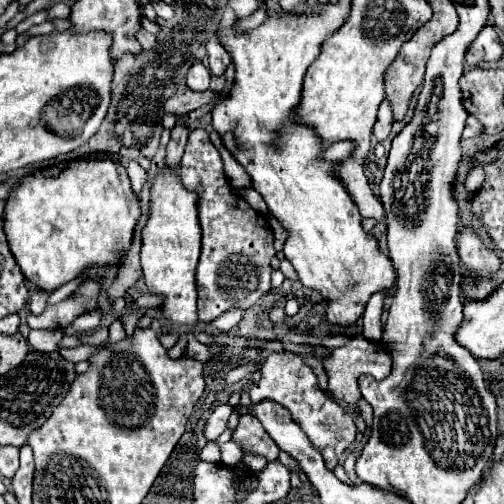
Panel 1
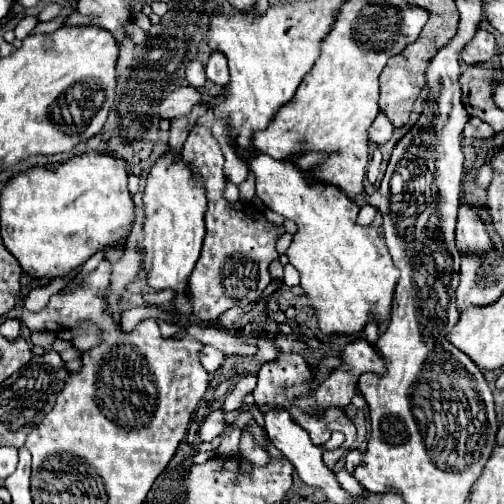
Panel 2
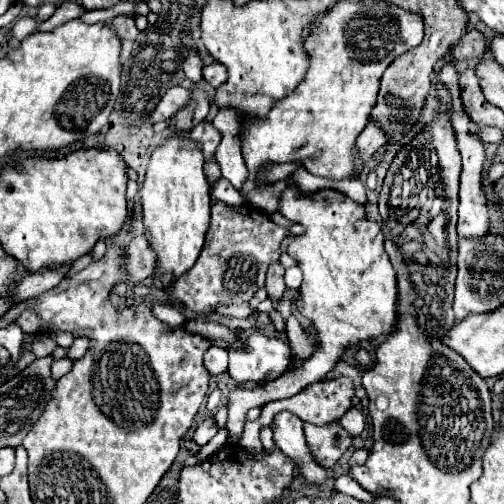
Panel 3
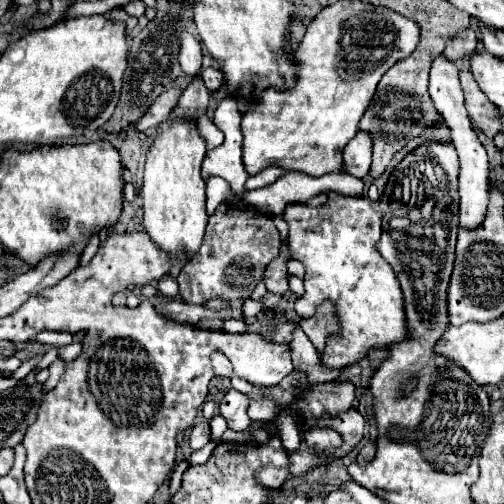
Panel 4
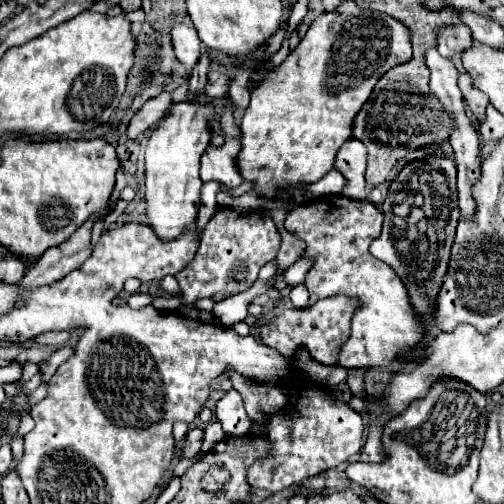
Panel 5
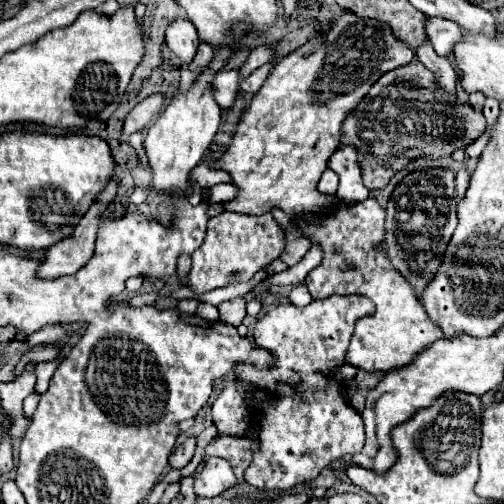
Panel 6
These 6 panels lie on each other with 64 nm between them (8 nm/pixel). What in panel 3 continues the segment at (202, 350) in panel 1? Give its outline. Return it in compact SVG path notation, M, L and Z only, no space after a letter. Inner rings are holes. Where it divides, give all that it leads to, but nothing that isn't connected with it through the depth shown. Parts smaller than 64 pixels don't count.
M211 346L204 354L204 366L211 375L218 375L228 370L228 352Z

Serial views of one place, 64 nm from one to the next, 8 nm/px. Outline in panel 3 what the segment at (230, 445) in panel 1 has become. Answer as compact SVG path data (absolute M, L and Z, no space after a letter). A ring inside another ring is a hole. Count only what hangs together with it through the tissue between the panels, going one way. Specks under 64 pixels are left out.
M290 186L280 198L280 214L290 222L302 224L306 230L292 240L288 254L304 272L296 306L302 316L316 324L320 348L302 364L302 368L286 372L280 376L280 380L260 384L254 390L232 390L226 402L228 432L232 432L232 435L242 433L250 408L298 394L308 384L322 380L340 362L348 348L356 348L364 340L374 340L394 332L398 322L396 274L388 254L384 252L382 228L380 224L368 220L364 206L336 190L320 190L304 196L296 186Z

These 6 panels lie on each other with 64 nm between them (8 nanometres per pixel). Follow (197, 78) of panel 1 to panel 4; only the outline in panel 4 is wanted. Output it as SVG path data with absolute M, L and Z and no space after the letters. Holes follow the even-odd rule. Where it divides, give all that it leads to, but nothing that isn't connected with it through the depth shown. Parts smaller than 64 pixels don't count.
M188 30L180 32L178 62L188 76L196 76L196 72L200 72L202 68L202 46Z

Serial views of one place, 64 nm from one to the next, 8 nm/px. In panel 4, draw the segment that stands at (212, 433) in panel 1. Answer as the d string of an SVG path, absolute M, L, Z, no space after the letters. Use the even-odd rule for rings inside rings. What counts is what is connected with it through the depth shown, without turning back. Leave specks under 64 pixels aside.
M196 424L194 428L192 428L192 434L190 434L190 448L196 452L196 450L200 450L202 446L206 446L208 444L208 440L210 440L210 428L208 428L208 424Z

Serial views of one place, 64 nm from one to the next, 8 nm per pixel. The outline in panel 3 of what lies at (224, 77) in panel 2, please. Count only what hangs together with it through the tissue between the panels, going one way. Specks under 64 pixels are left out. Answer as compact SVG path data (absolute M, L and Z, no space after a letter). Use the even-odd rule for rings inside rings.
M214 62L214 64L210 64L210 66L206 66L206 68L202 70L202 76L204 76L204 80L206 80L212 88L218 88L218 86L222 86L224 80L228 78L228 72L226 72L226 68L224 68L220 62Z

